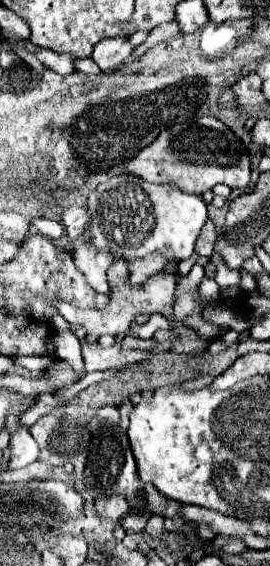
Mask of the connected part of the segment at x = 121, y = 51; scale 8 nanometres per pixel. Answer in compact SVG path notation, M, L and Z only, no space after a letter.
M113 37L113 39L103 39L93 47L91 59L99 65L101 71L109 71L119 67L129 55L133 47L125 37Z

